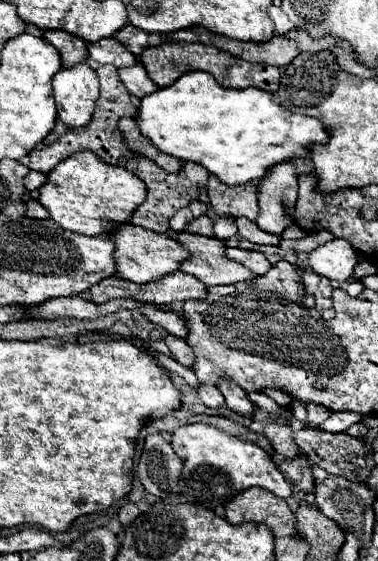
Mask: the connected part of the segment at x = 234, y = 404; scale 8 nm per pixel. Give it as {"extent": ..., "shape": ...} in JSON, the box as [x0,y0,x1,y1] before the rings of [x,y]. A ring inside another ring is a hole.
{"extent":[219,380,257,416],"shape":[[[223,380],[223,384],[219,384],[219,388],[227,400],[229,410],[233,410],[241,416],[253,416],[257,406],[247,398],[247,394],[237,384],[231,384],[231,380]]]}

